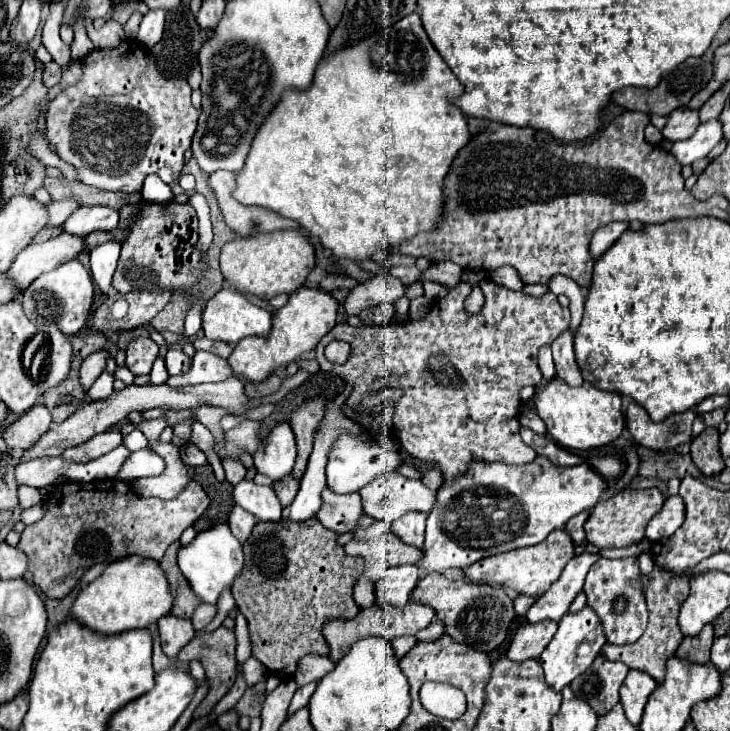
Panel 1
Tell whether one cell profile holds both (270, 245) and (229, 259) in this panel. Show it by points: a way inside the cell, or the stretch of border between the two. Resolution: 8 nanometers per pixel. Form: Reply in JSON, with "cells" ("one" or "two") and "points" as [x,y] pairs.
{"cells":"one","points":[[262,251]]}

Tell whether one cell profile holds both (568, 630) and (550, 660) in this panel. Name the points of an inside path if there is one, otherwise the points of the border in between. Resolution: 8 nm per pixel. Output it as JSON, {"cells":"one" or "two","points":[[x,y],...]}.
{"cells":"one","points":[[557,660]]}

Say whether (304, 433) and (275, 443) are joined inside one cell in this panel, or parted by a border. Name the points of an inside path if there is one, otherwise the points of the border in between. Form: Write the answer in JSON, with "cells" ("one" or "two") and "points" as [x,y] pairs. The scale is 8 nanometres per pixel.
{"cells":"two","points":[[288,421],[289,425],[292,427],[292,430],[294,431],[295,441],[297,444],[297,456],[292,473]]}

